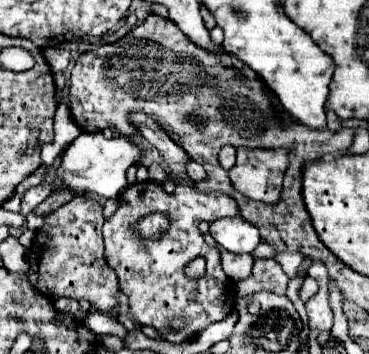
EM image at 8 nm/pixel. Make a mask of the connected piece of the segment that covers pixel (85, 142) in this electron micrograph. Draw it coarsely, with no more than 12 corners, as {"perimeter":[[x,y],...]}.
{"perimeter":[[81,132],[57,178],[73,196],[117,198],[141,148]]}

